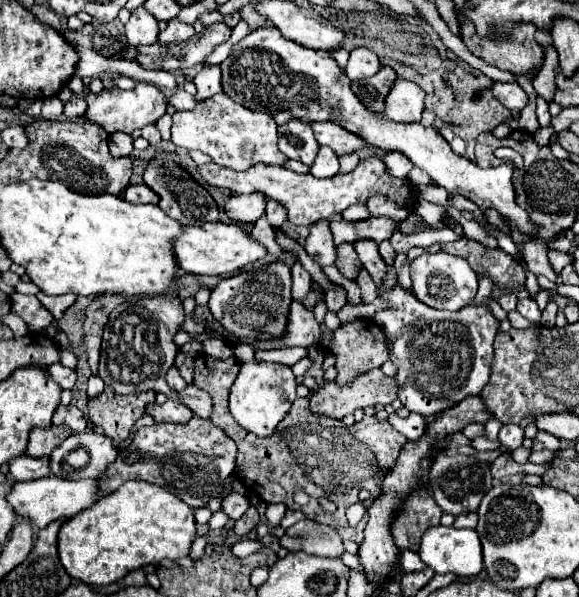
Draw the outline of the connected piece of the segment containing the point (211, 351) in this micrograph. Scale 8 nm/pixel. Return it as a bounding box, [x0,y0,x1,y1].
[202,338,233,359]

